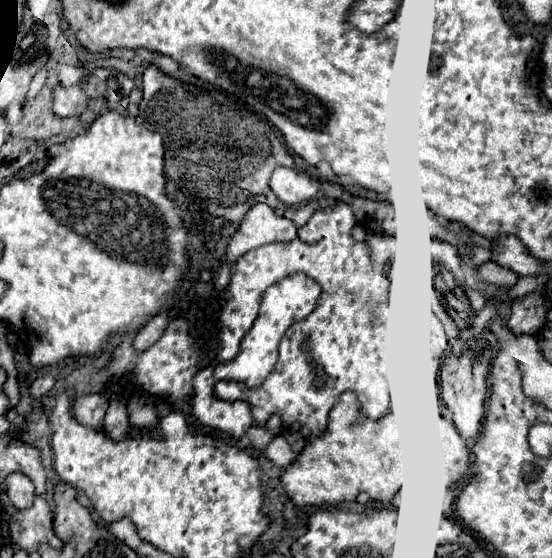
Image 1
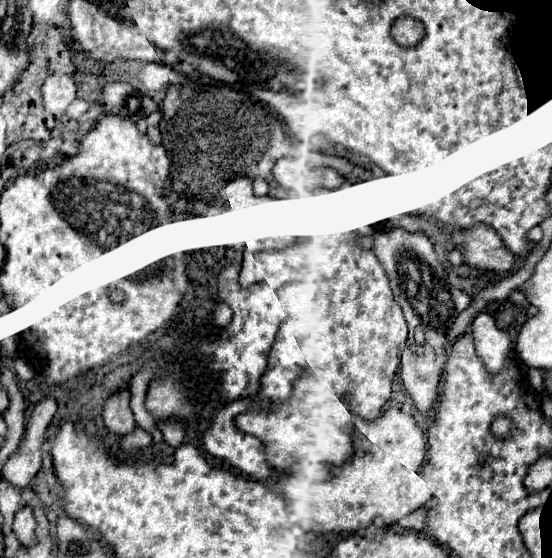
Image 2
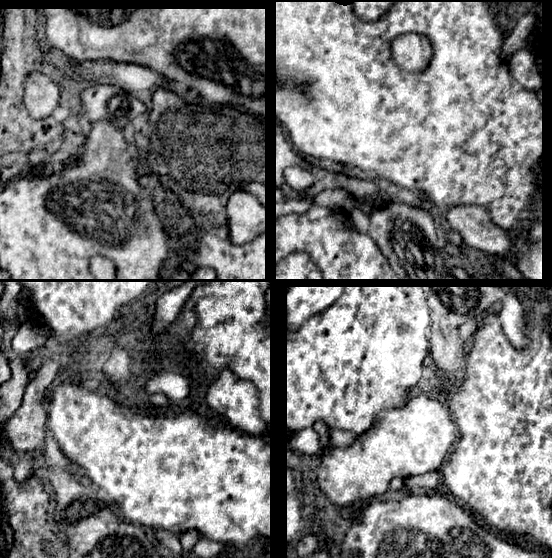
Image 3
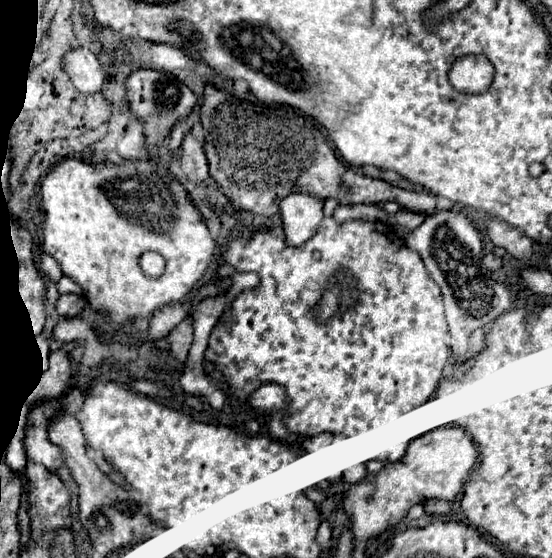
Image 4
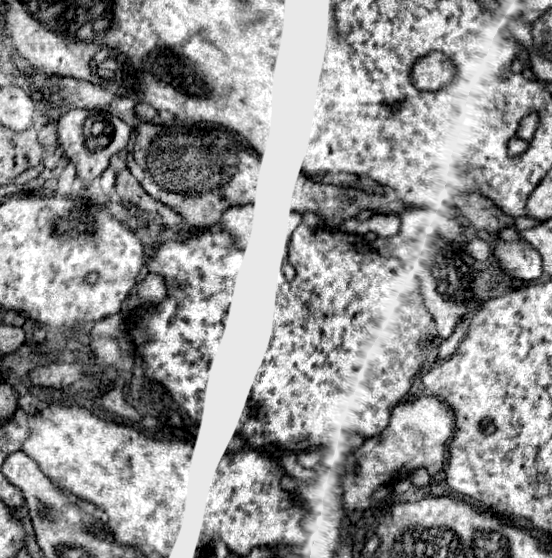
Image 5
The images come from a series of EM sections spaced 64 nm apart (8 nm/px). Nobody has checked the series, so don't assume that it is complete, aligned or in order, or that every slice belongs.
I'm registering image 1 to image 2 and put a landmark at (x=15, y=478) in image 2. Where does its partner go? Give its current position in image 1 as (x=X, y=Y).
(x=11, y=440)

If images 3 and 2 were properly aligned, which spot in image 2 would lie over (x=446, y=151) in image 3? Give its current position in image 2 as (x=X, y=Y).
(x=439, y=140)

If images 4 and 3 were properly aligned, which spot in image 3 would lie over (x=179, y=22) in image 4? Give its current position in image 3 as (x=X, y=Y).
(x=129, y=41)

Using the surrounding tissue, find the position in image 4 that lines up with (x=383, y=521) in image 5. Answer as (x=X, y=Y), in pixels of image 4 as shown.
(x=394, y=548)

